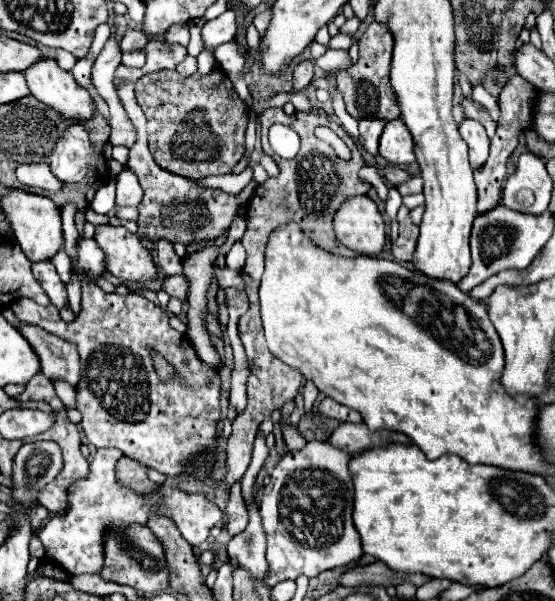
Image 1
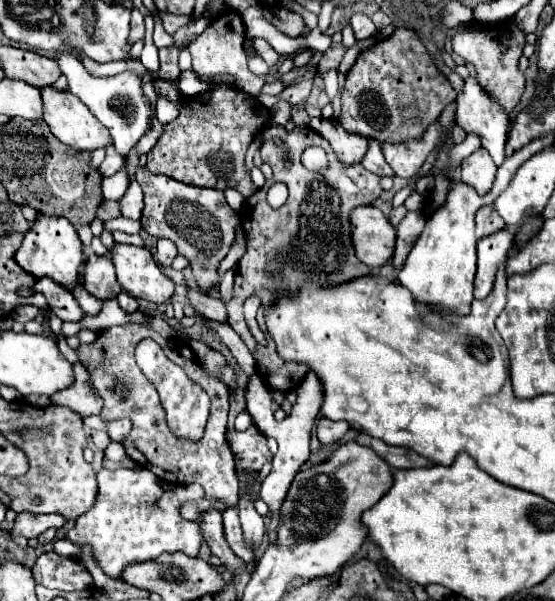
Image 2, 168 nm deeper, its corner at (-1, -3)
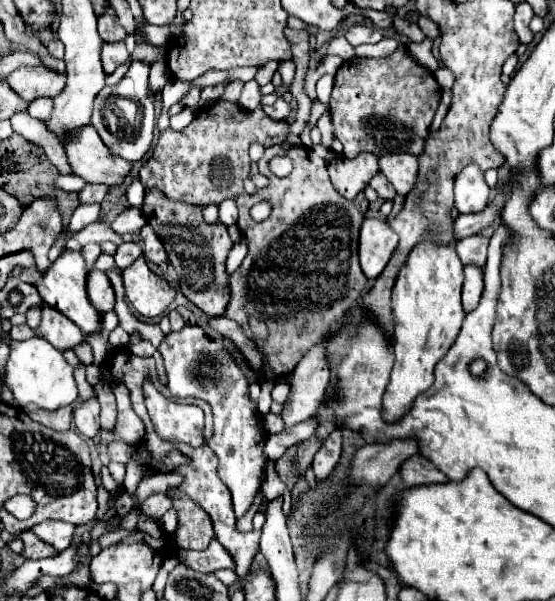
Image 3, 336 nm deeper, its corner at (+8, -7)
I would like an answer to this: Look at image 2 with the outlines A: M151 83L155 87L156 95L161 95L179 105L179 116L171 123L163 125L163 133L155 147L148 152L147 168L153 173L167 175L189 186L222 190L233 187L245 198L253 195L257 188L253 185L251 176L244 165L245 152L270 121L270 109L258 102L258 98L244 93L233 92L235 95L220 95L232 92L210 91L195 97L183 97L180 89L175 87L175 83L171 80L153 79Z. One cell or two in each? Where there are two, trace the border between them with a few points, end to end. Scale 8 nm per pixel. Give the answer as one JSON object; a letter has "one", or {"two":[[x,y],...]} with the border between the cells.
{"A":"one"}

